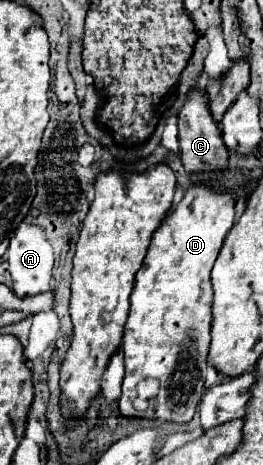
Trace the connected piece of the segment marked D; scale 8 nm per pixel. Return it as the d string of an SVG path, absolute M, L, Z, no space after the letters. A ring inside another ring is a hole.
M192 185L178 207L168 213L154 231L144 265L136 273L130 315L124 327L122 353L126 375L118 401L122 417L162 419L172 423L188 423L194 417L196 405L204 393L206 355L210 345L210 271L232 225L232 195L220 193L210 185ZM146 379L156 379L160 389L144 410L134 406L134 399L138 397L138 383Z

